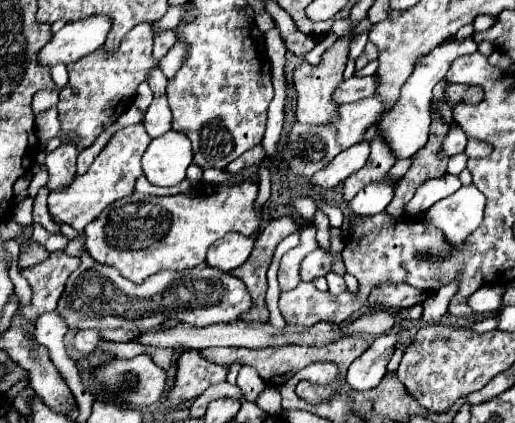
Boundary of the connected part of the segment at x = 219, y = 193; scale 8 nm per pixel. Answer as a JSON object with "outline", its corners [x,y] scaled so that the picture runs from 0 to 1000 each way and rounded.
{"outline":[[[489,430],[454,444],[408,440],[400,454],[299,463],[287,473],[276,473],[276,459],[260,454],[241,473],[217,478],[163,539],[167,586],[186,619],[225,634],[260,671],[276,671],[311,638],[350,643],[381,634],[396,624],[404,586],[443,548],[485,558],[501,544],[509,506],[493,496],[497,463],[501,435]]]}

